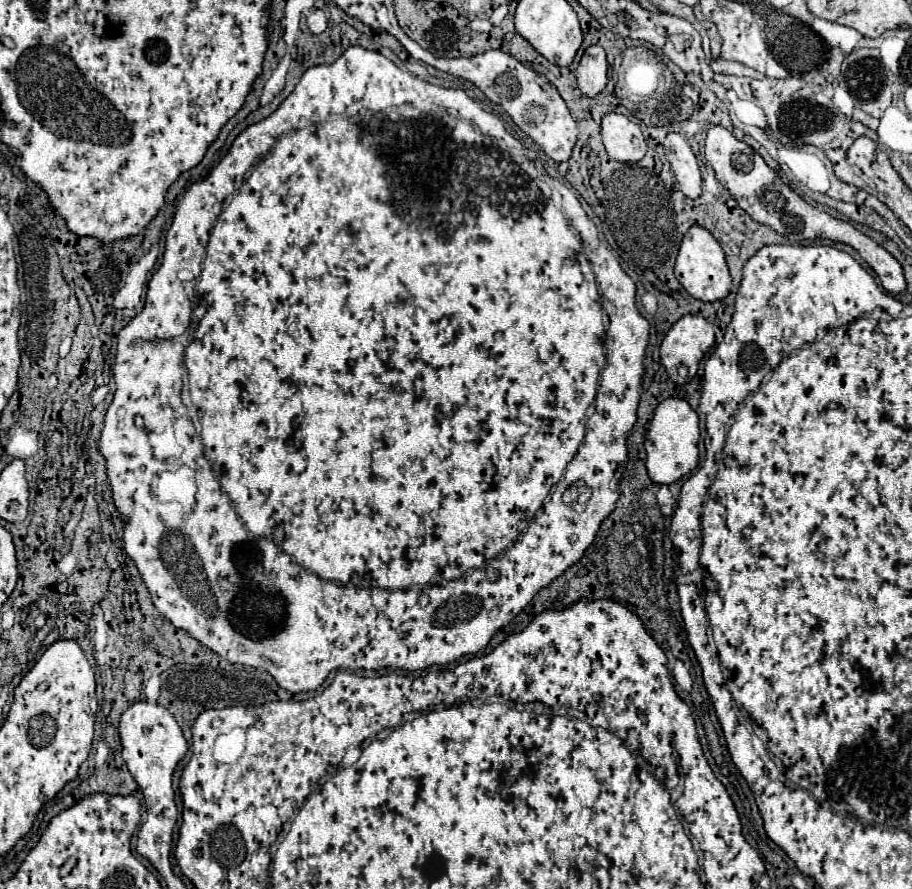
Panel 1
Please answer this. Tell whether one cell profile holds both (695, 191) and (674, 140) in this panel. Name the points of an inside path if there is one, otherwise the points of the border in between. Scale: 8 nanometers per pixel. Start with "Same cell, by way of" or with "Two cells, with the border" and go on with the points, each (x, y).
Same cell, by way of (692, 166)

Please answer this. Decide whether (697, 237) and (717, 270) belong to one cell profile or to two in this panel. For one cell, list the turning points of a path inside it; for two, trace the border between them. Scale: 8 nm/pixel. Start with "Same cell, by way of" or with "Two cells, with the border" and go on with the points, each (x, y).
Same cell, by way of (699, 258)

